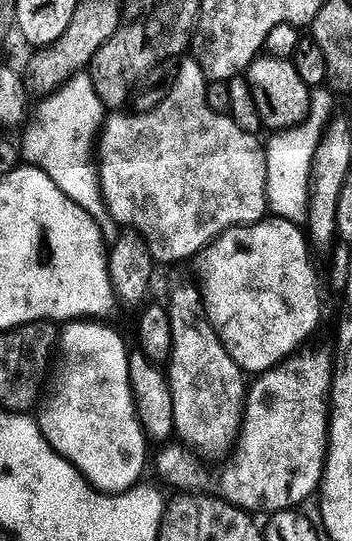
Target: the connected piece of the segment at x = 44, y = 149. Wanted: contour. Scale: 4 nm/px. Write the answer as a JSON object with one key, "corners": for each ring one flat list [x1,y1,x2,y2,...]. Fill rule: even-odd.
{"corners":[[79,74,67,81,62,87,56,89,54,93,47,99,42,101,43,104,39,108,39,117,36,118,35,124,28,123,25,130,27,133,23,136,23,144,21,140,21,156,24,161,32,168,40,168,45,170,45,174,49,174,49,178,53,178,53,182,57,182,57,186,68,196,73,198,73,202,77,202,77,206,81,206,81,210,85,210,91,215,92,212,99,212,99,206,103,202,103,195,99,186,99,174,96,165,93,163,93,152,87,149,92,136,89,134,75,134,75,126,67,126,67,102,63,100,63,108,59,110,59,102,51,98,63,96,63,98,71,98,73,92,73,118,89,118,93,116,96,122,93,122,93,131,98,133,101,125,105,120,105,109,103,103,97,98,97,90,93,90,90,75]]}

